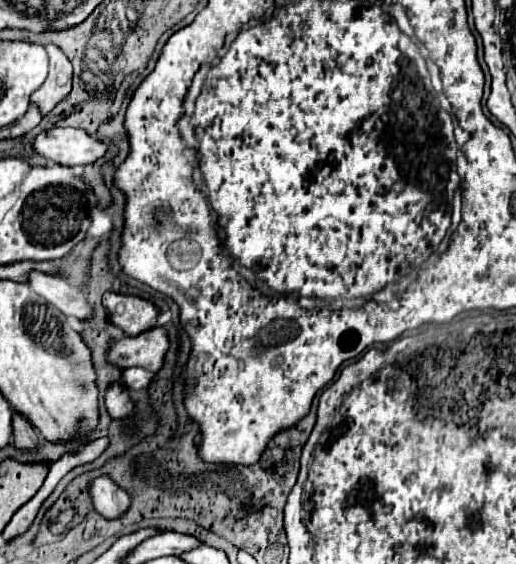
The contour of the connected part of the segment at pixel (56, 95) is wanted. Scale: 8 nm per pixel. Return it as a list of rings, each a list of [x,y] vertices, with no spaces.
[[[47,45],[49,55],[49,77],[39,91],[31,97],[33,105],[37,105],[41,115],[47,115],[55,105],[59,105],[71,93],[71,77],[73,67],[69,59],[57,47]]]

